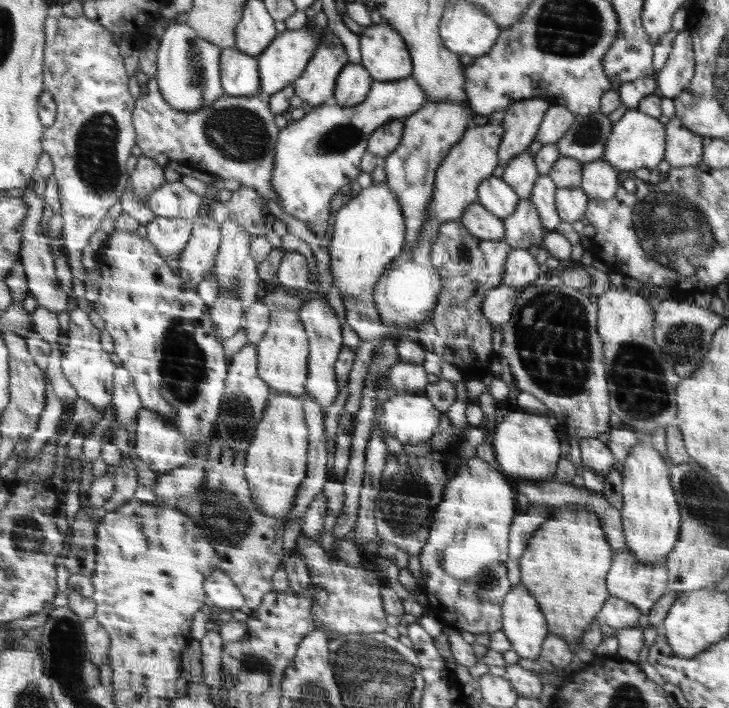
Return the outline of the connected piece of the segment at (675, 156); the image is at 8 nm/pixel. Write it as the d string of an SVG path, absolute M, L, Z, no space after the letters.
M678 118L664 120L667 130L665 166L687 167L702 162L702 149L706 138L690 132Z

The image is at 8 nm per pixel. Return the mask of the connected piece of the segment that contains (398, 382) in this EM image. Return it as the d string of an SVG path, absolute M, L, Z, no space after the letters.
M397 361L388 372L390 388L395 394L423 394L431 377L423 365Z

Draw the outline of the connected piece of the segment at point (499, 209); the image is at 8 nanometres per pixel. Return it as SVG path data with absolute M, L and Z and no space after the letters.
M493 175L479 185L478 196L477 202L503 220L510 217L519 204L515 188L505 179Z

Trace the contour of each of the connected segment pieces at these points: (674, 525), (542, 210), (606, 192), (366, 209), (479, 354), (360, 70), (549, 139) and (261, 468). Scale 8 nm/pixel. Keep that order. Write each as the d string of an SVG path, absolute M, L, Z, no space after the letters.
M650 434L642 435L638 445L631 450L631 455L619 469L623 479L623 533L627 539L627 550L646 565L660 564L668 558L668 553L675 548L679 540L678 526L680 515L678 496L674 496L671 474L660 452L652 446Z
M539 175L535 182L535 188L531 192L532 204L536 206L540 222L542 222L546 232L557 230L560 222L562 222L556 210L555 194L557 189L556 184L548 175Z
M597 158L583 164L580 185L592 200L610 200L620 186L618 171L608 160Z
M373 182L345 205L339 205L330 238L330 270L339 294L369 299L384 270L403 251L406 227L403 208L388 182Z
M462 219L444 222L440 238L436 238L431 252L432 263L444 274L444 294L440 306L417 328L419 340L430 352L442 356L462 373L464 382L484 379L490 371L490 336L492 326L483 314L483 302L495 286L504 284L507 258L511 246L504 240L489 241L477 238L463 225Z
M348 62L339 74L331 101L340 107L357 106L366 99L373 81L362 64Z
M551 106L546 111L538 131L536 131L535 141L540 142L542 146L555 144L558 142L558 139L566 134L574 119L575 115L568 108L564 108L564 106Z
M276 393L271 394L270 399L263 420L255 430L255 439L247 450L244 474L255 505L263 514L288 520L287 515L294 509L298 486L307 479L306 454L310 453L310 432L306 430L306 411L301 397Z

